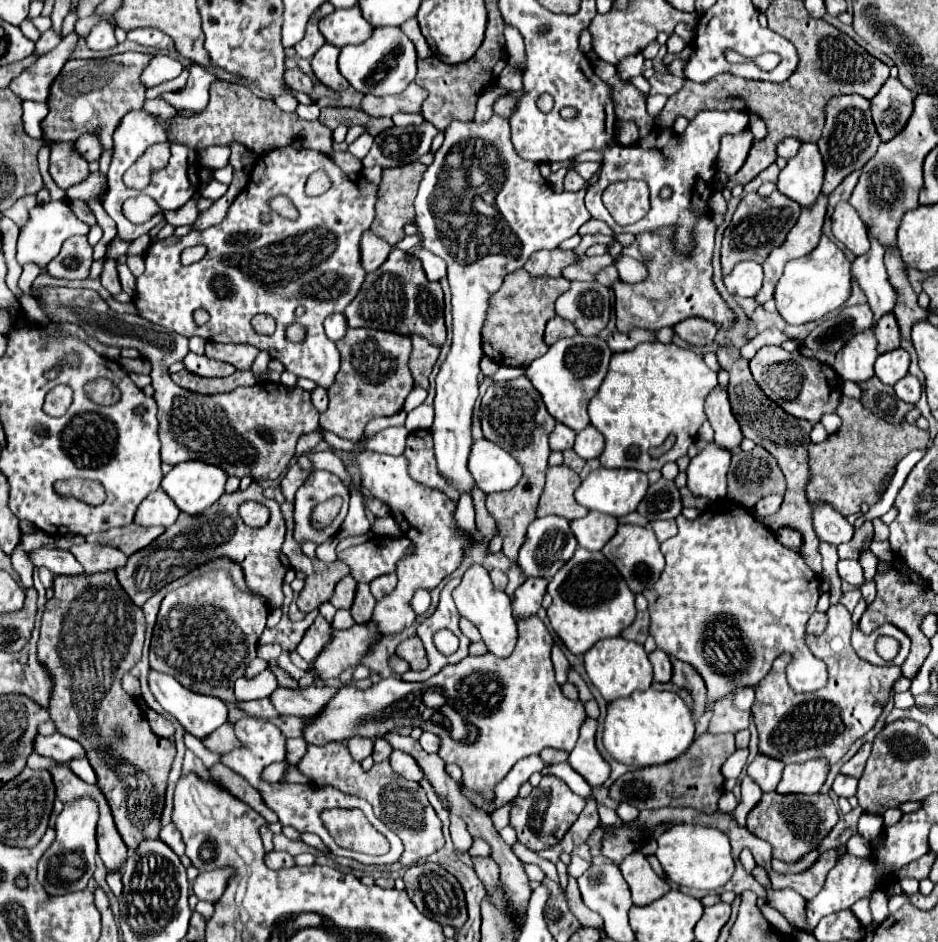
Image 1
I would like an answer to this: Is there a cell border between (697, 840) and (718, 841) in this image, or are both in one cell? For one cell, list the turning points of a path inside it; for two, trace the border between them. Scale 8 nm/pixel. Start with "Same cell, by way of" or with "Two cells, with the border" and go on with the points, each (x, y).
Same cell, by way of (707, 841)

